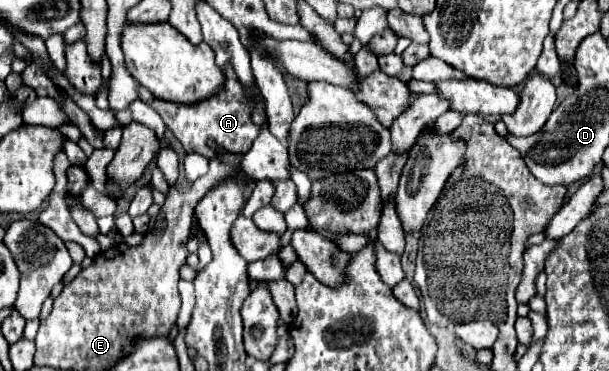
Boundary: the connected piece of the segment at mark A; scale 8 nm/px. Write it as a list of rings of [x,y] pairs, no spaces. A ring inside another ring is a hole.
[[[225,65],[223,71],[225,71],[225,77],[227,77],[227,83],[225,83],[223,91],[219,95],[213,95],[211,99],[205,99],[203,103],[191,105],[191,107],[177,105],[177,103],[165,103],[165,101],[155,99],[147,89],[143,89],[143,87],[137,89],[139,99],[143,103],[151,105],[163,117],[165,125],[183,143],[187,153],[195,151],[195,153],[205,155],[207,159],[213,159],[215,151],[207,147],[209,139],[213,139],[217,145],[225,147],[231,153],[245,153],[245,151],[249,151],[251,143],[255,141],[255,137],[259,133],[259,129],[251,121],[251,103],[249,103],[249,97],[245,93],[245,87],[239,83],[235,71],[229,65]]]

